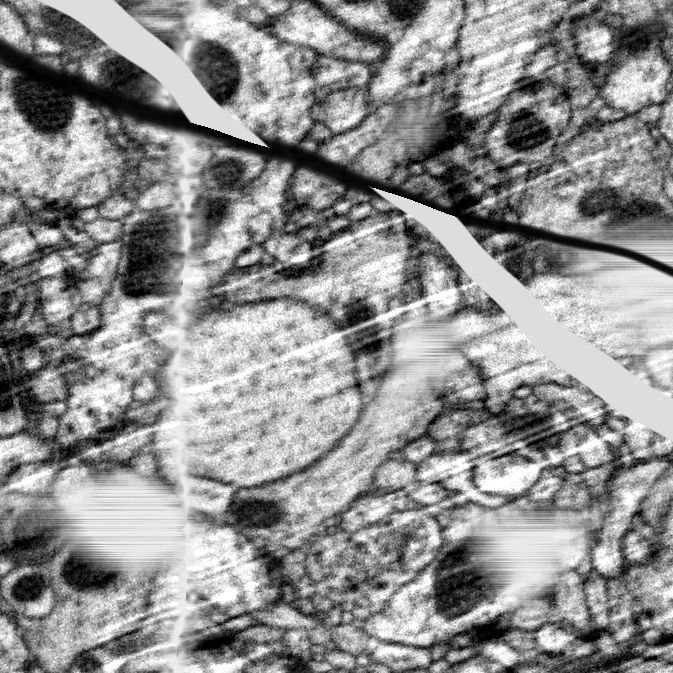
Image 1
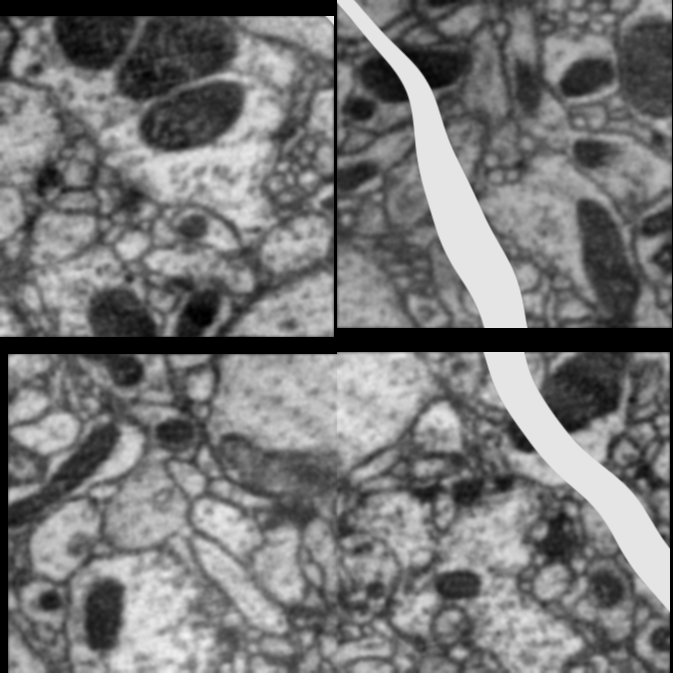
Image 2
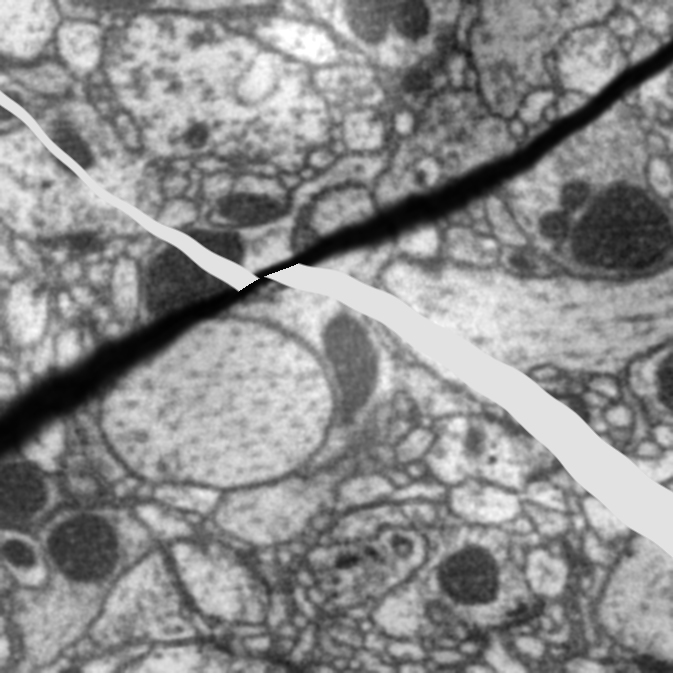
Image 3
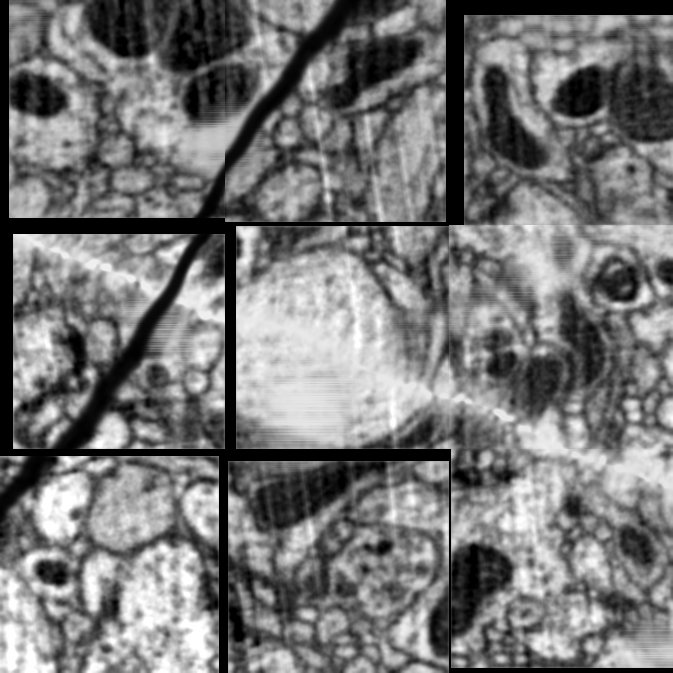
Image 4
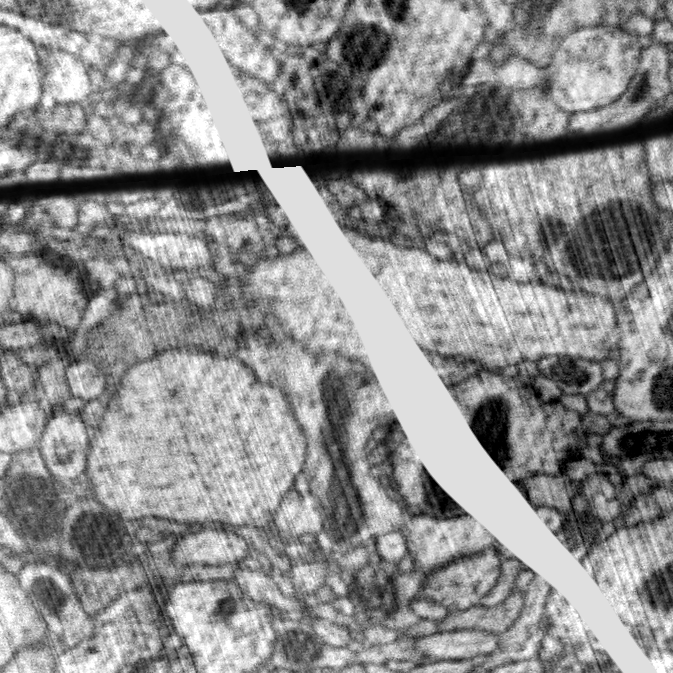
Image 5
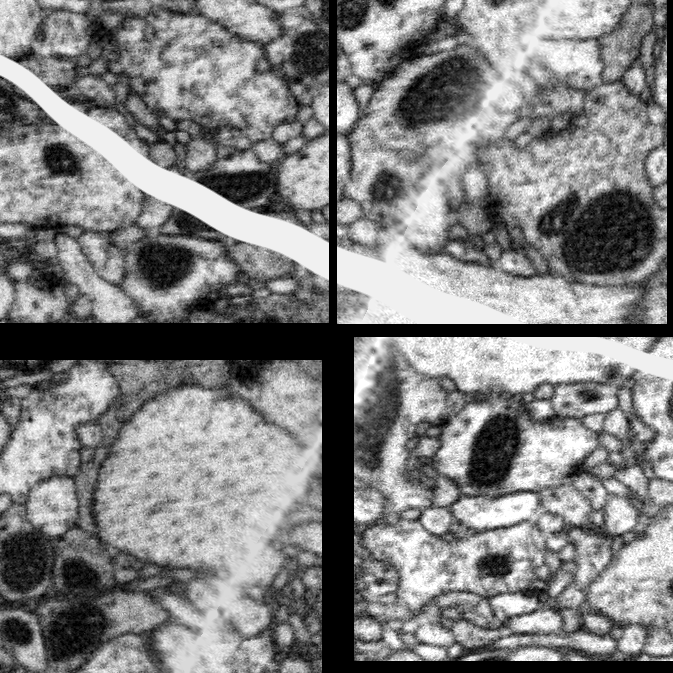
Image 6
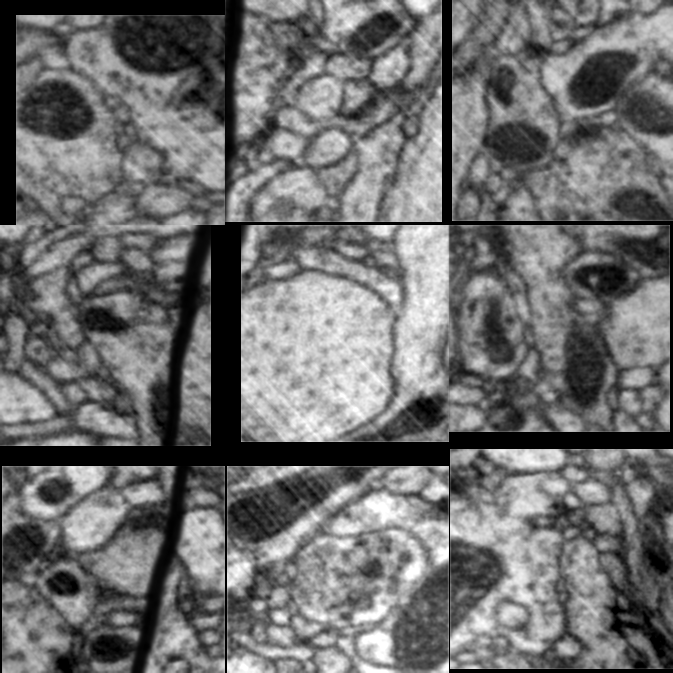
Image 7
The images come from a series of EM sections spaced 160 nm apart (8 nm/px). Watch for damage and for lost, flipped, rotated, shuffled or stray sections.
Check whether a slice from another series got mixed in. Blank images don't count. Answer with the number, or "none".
none

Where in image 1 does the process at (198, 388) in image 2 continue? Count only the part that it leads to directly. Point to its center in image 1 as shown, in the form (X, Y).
(163, 331)

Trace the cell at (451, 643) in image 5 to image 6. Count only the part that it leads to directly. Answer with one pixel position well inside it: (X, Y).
(543, 622)

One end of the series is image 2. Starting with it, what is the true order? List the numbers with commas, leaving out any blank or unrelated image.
2, 4, 7, 1, 3, 6, 5

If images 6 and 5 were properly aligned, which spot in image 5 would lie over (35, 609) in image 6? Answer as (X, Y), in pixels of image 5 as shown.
(55, 558)

